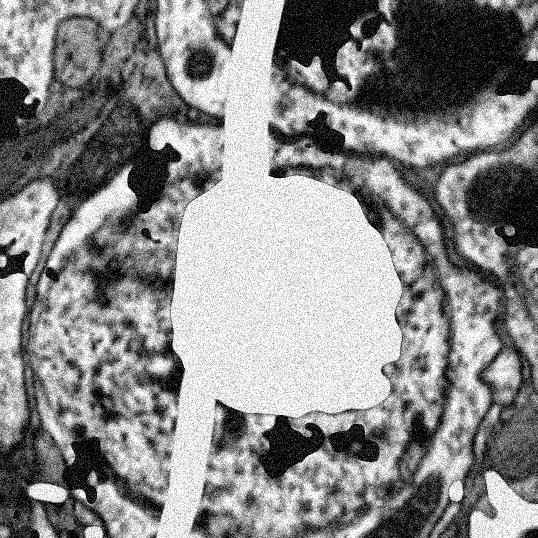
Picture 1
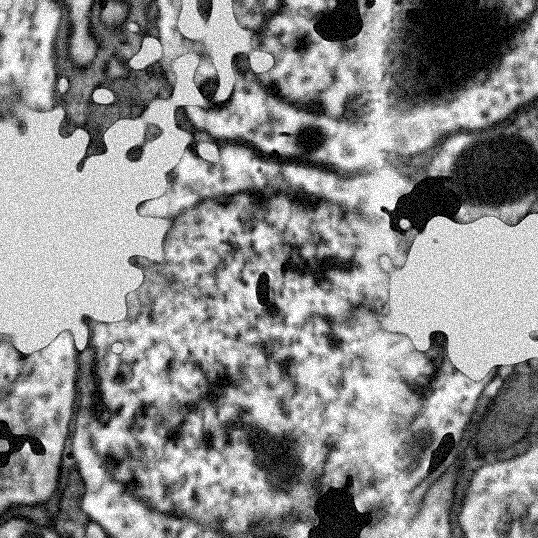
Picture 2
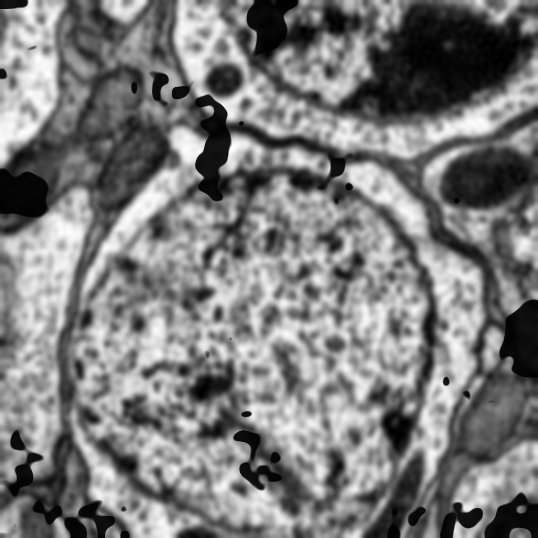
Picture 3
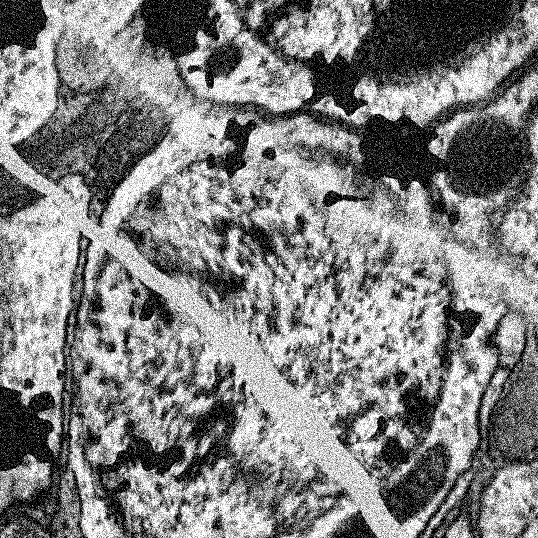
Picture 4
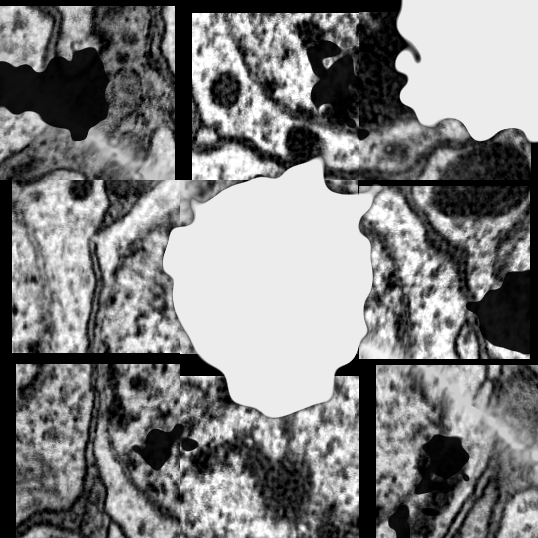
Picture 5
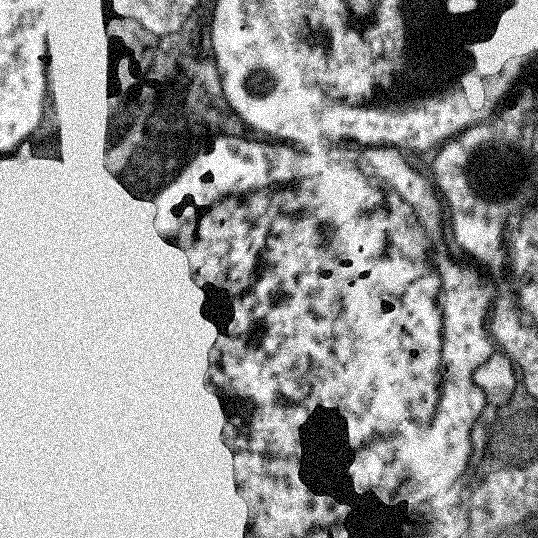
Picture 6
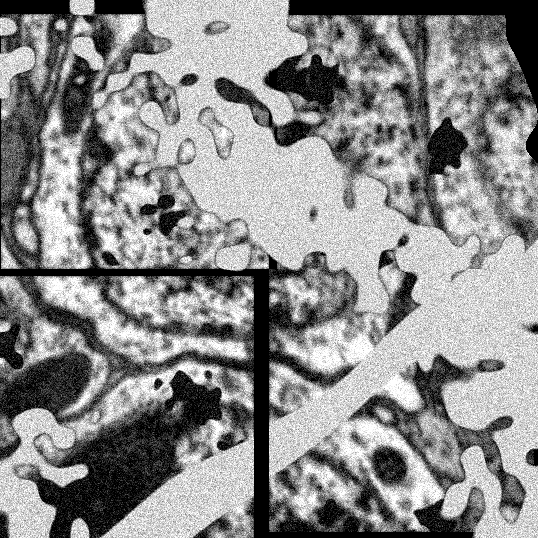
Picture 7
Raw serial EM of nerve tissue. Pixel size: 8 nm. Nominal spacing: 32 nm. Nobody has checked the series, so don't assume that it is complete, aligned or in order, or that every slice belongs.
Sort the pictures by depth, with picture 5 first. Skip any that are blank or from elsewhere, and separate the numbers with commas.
5, 2, 7, 3, 4, 1, 6

